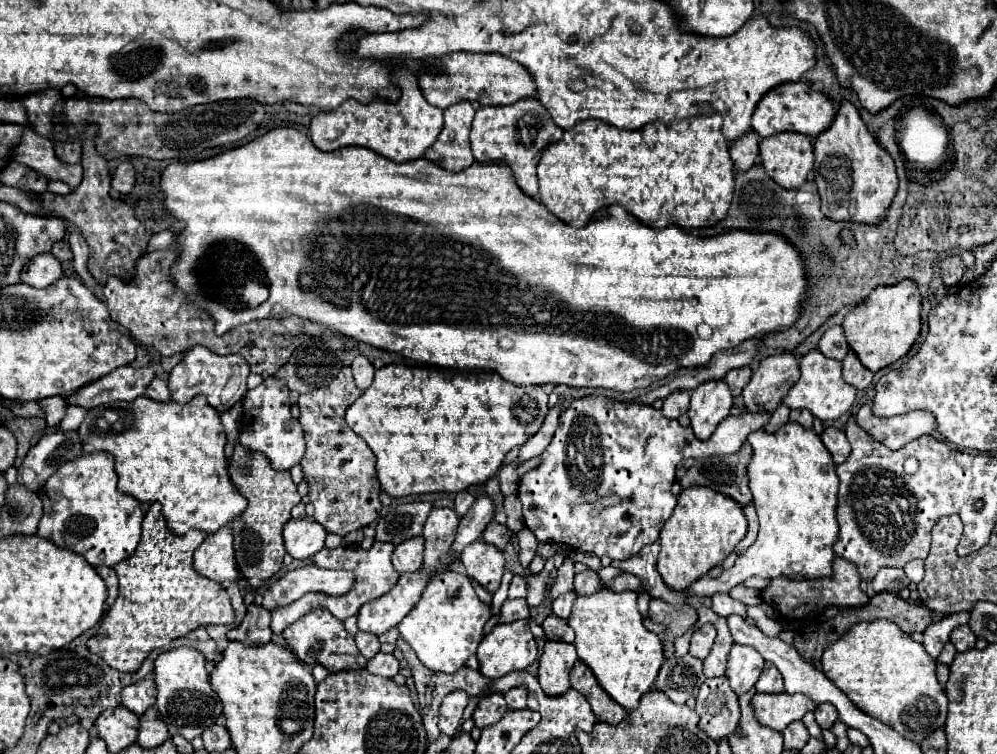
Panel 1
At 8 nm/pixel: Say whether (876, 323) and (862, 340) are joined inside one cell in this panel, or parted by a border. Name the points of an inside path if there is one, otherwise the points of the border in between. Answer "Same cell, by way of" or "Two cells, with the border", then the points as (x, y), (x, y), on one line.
Same cell, by way of (866, 330)

